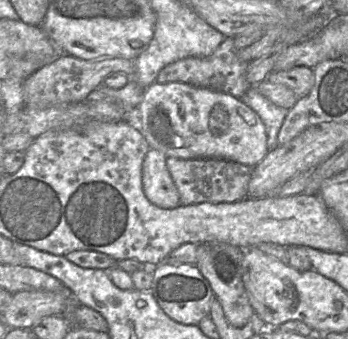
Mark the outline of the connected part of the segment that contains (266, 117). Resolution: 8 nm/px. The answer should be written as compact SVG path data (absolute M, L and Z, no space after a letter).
M256 85L250 86L240 99L251 107L264 123L268 151L275 149L278 146L279 130L289 110L273 104L257 90Z

